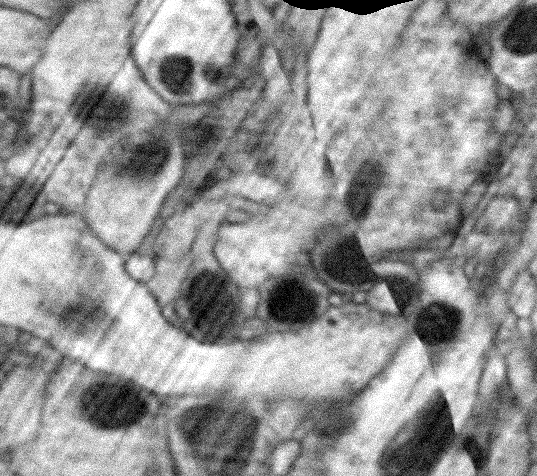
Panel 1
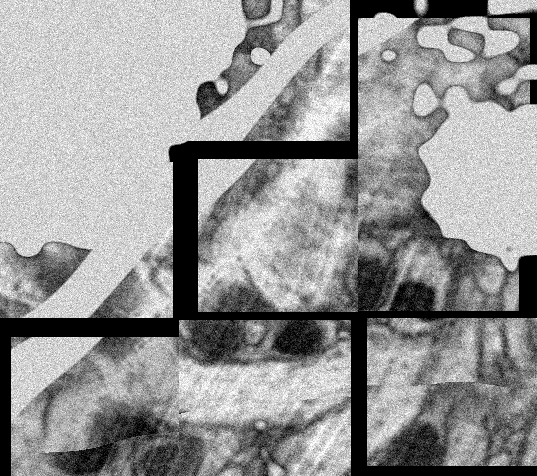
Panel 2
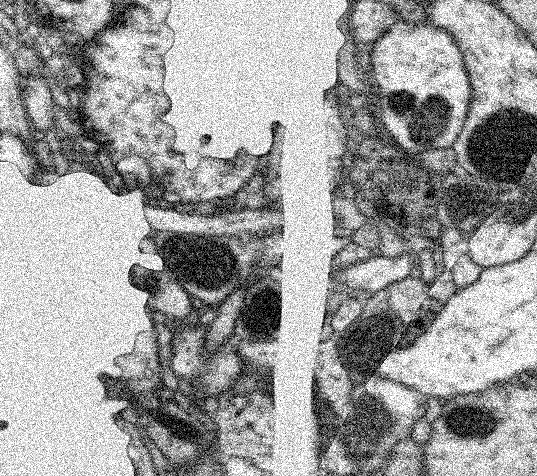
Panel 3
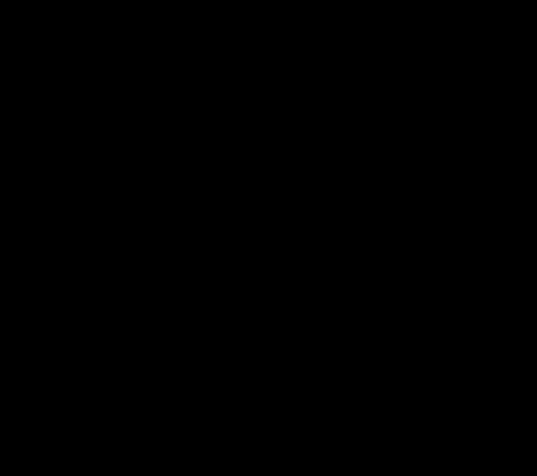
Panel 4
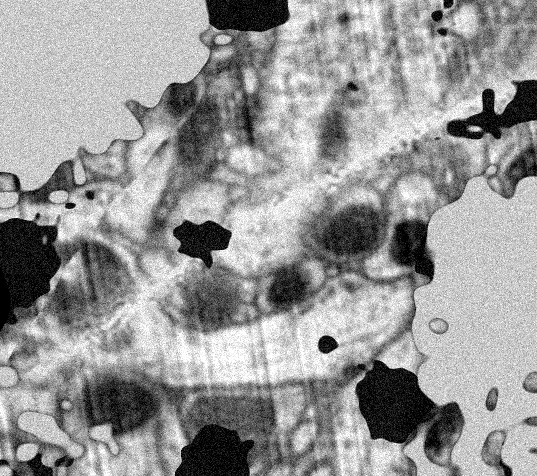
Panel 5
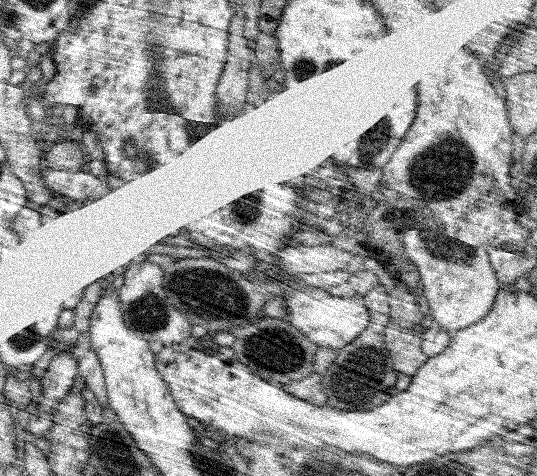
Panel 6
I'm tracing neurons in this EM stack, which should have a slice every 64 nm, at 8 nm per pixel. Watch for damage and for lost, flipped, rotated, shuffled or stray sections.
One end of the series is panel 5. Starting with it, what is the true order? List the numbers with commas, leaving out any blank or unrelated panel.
5, 2, 1, 6, 3

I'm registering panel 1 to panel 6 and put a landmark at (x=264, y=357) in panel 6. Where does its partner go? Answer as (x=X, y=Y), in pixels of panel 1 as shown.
(x=300, y=308)

